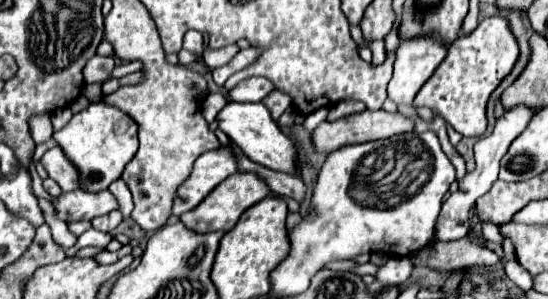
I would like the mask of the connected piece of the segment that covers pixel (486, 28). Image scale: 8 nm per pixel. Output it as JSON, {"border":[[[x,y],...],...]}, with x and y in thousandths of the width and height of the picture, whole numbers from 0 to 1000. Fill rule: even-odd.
{"border":[[[892,54],[859,114],[838,120],[819,154],[812,201],[772,281],[754,348],[786,361],[841,455],[881,455],[889,435],[889,341],[914,268],[936,234],[943,194],[947,147],[929,94],[929,67],[922,54]]]}

